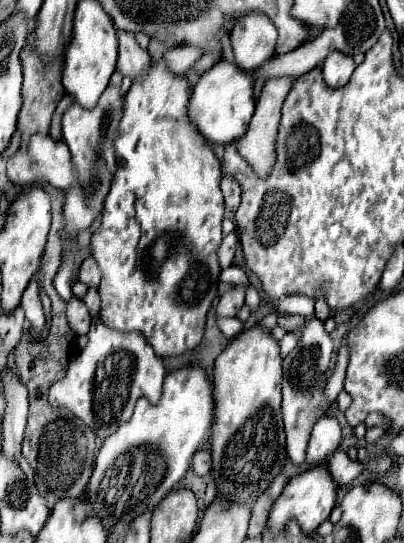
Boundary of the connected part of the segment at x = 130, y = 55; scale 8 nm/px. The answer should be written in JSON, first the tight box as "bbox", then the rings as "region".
{"bbox":[116,30,150,78],"region":[[[118,30],[116,34],[118,34],[118,42],[120,42],[116,70],[124,76],[130,76],[130,78],[136,78],[142,72],[146,72],[150,66],[150,56],[146,50],[142,50],[136,44],[134,34],[124,32],[124,30]]]}

